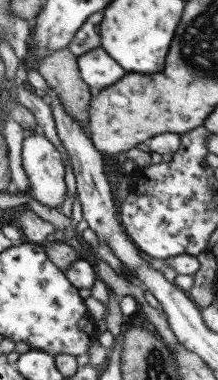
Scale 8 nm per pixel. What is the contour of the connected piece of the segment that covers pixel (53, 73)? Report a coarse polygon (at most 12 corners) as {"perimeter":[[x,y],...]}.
{"perimeter":[[66,47],[39,59],[37,71],[62,110],[90,139],[92,93]]}

